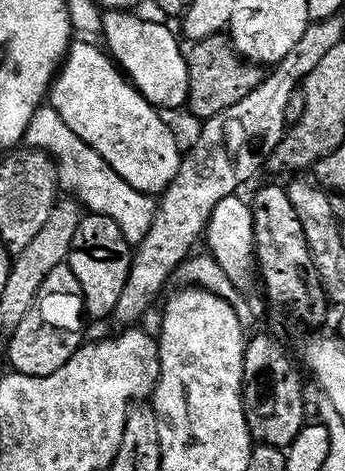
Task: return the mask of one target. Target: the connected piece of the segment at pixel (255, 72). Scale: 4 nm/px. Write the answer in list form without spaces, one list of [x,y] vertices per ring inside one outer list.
[[[227,33],[210,36],[195,43],[187,51],[188,60],[188,101],[187,109],[192,109],[192,114],[199,120],[207,120],[218,116],[218,112],[226,112],[226,108],[234,108],[239,104],[258,84],[262,84],[266,74],[256,63],[243,58],[236,51],[231,37]]]

